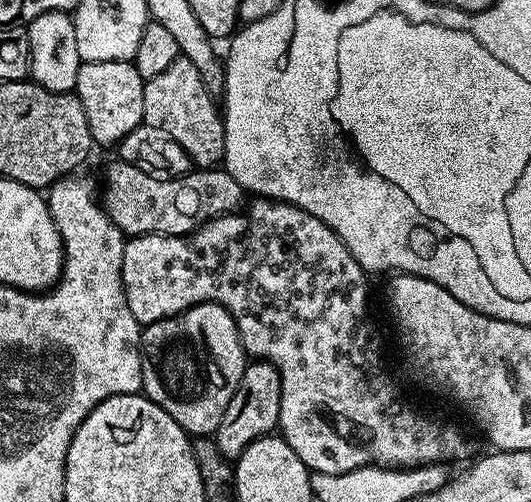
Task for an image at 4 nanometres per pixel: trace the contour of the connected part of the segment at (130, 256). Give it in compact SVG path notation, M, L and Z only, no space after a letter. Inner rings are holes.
M256 198L243 210L229 212L227 216L219 216L210 222L206 222L201 228L189 232L186 236L161 236L149 234L147 236L134 236L124 241L124 253L122 254L122 282L126 302L130 306L130 314L141 326L147 326L165 320L168 316L176 316L196 304L217 304L222 306L232 315L236 323L236 329L240 335L240 341L245 353L249 357L266 360L272 364L282 378L282 402L280 403L279 435L302 458L302 462L312 472L322 474L346 474L350 470L359 468L371 468L373 466L387 466L390 468L419 468L425 464L437 462L449 462L448 460L467 461L473 455L472 444L464 437L464 432L454 425L444 425L442 421L411 408L400 397L394 381L388 377L384 364L380 361L380 348L372 337L372 328L364 321L364 315L368 312L368 280L359 262L346 250L346 246L318 218L306 214L306 210L295 208L292 204L284 204L281 200Z

